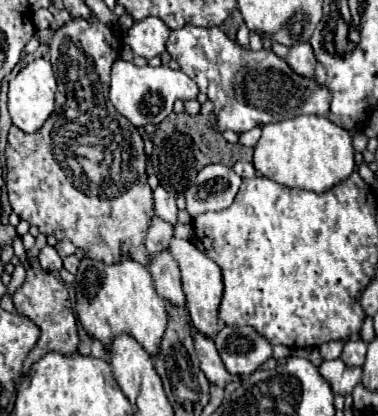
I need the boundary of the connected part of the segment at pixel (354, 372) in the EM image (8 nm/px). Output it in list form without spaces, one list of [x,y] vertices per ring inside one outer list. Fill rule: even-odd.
[[[342,360],[324,361],[319,370],[322,376],[328,378],[328,383],[332,386],[336,394],[350,394],[352,388],[362,380],[362,368],[358,366],[346,366]]]

